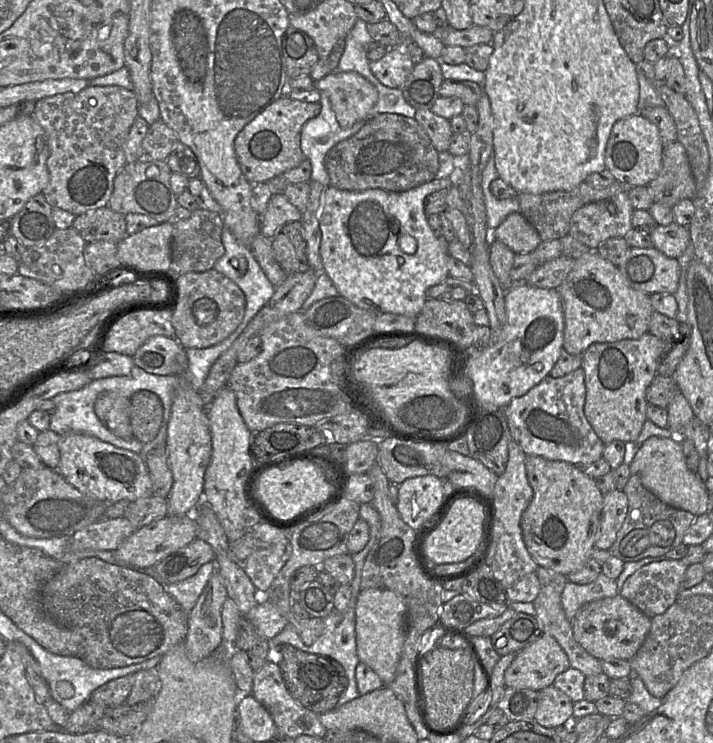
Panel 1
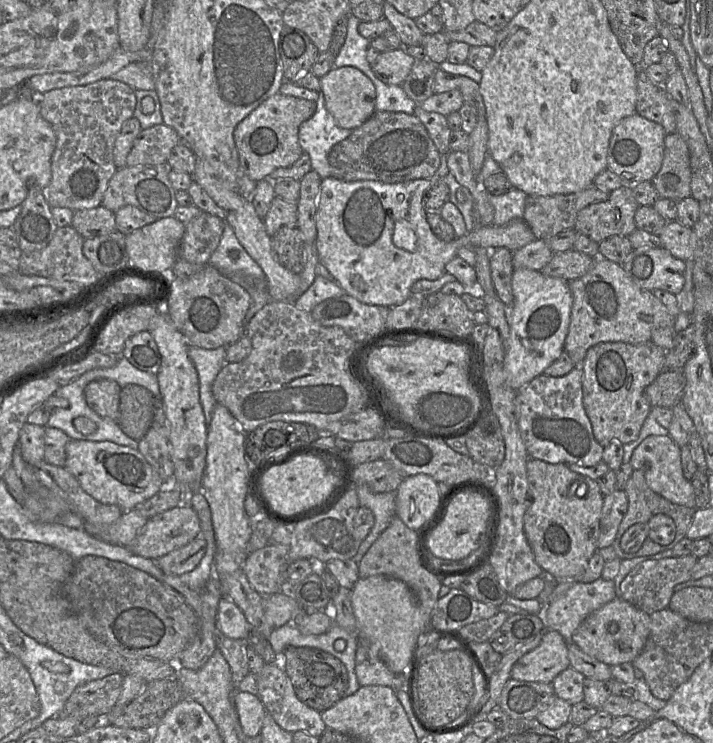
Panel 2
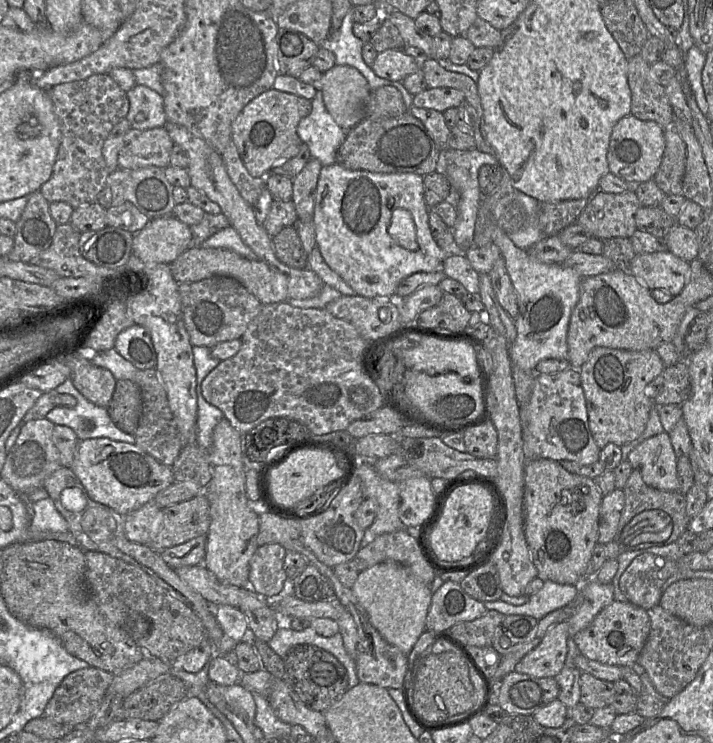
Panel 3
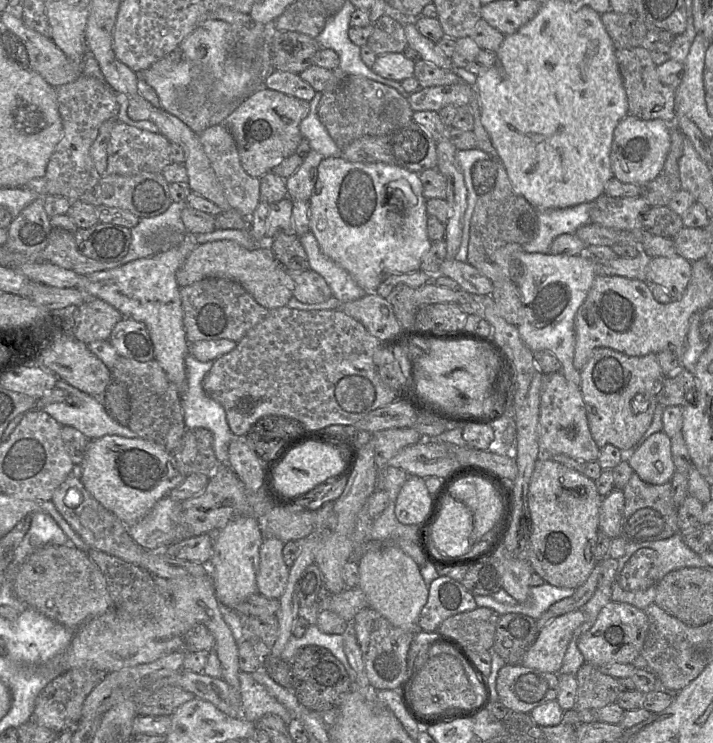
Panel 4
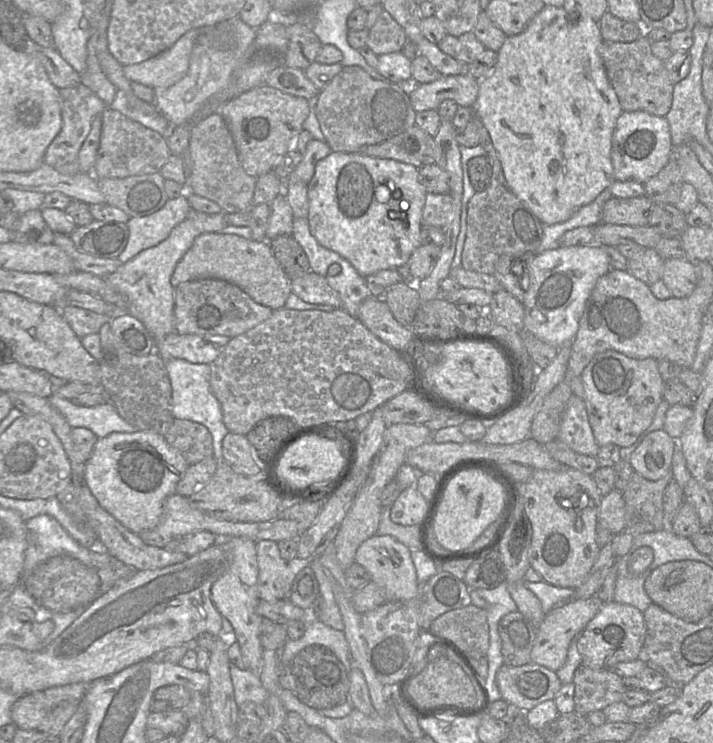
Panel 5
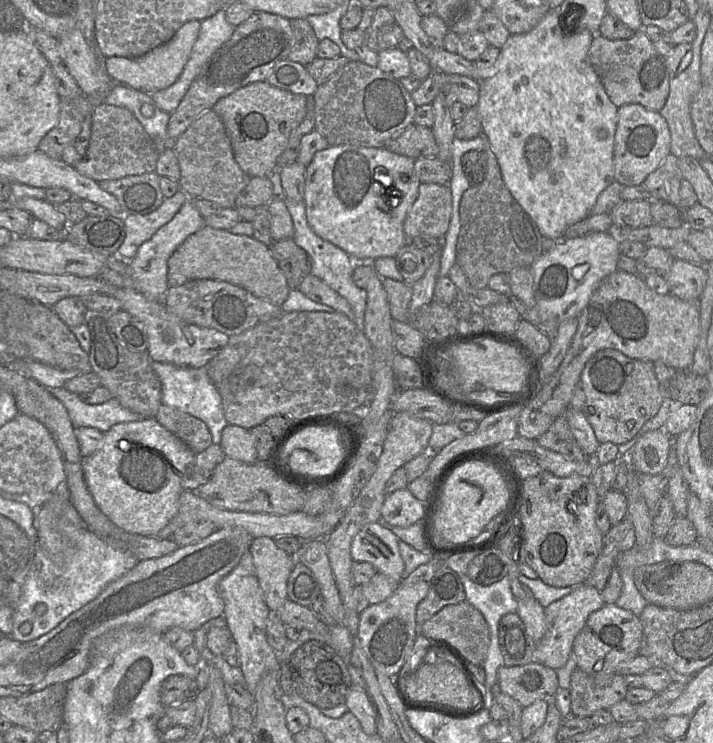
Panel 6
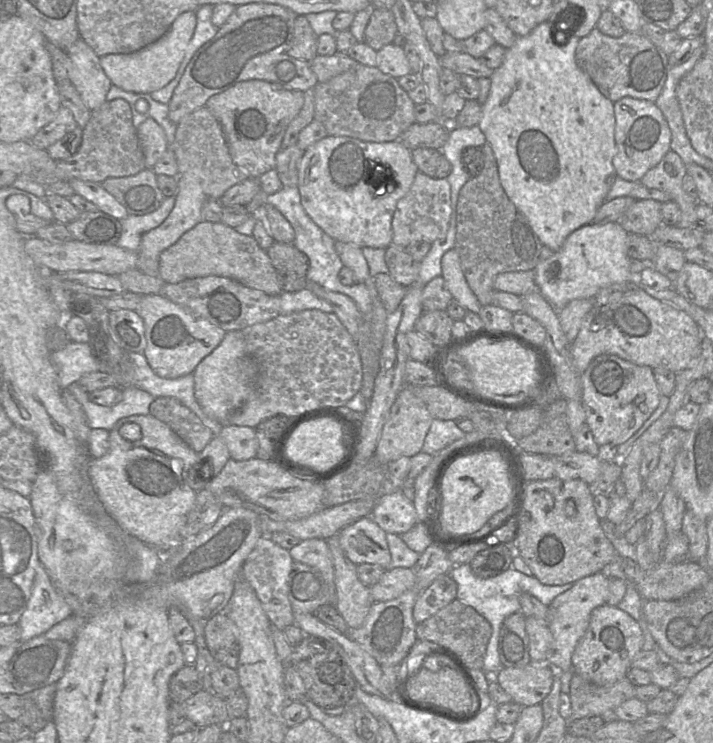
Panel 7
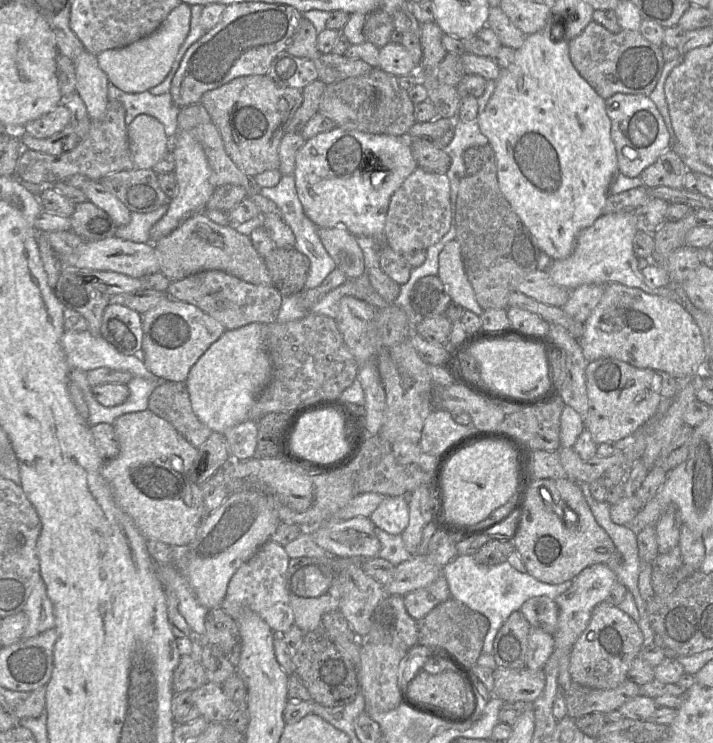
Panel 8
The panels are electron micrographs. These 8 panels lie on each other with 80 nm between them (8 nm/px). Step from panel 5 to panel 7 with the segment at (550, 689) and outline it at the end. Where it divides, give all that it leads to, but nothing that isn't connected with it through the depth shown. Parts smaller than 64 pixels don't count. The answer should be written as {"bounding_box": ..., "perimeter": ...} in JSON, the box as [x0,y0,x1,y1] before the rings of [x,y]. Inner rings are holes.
{"bounding_box":[498,663,554,706],"perimeter":[[[529,663],[524,667],[503,667],[498,671],[498,683],[522,706],[539,704],[551,691],[554,668],[548,664]]]}

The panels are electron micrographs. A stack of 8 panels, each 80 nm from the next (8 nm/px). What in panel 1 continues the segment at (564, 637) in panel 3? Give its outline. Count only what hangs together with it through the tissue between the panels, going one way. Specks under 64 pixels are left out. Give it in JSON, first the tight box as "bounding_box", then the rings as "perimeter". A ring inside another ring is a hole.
{"bounding_box":[505,633,570,691],"perimeter":[[[543,633],[517,653],[505,671],[505,685],[540,691],[553,685],[556,676],[570,667],[563,648],[552,636]]]}

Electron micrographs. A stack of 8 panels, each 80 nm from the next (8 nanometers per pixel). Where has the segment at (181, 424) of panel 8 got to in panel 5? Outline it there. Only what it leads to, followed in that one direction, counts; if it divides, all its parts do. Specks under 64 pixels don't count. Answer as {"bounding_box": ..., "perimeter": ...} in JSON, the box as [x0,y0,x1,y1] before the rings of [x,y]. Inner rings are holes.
{"bounding_box":[165,418,214,465],"perimeter":[[[175,418],[165,438],[182,453],[189,465],[214,454],[212,435],[206,426],[198,422]]]}

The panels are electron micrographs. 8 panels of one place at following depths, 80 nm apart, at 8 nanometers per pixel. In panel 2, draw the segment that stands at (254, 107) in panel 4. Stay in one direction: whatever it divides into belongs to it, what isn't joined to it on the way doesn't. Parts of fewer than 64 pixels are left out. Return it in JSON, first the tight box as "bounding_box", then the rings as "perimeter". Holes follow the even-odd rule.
{"bounding_box":[234,93,316,181],"perimeter":[[[277,93],[255,108],[234,130],[241,169],[254,181],[270,179],[271,173],[294,164],[303,154],[299,143],[299,127],[311,118],[316,102]]]}

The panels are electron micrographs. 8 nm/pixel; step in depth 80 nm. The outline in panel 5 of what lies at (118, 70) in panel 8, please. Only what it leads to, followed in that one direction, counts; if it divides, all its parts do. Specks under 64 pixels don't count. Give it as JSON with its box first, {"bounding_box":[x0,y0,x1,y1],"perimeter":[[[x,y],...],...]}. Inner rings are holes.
{"bounding_box":[123,29,199,88],"perimeter":[[[199,29],[183,34],[171,47],[138,64],[123,66],[130,82],[151,88],[168,88],[180,80],[188,70],[190,55]]]}

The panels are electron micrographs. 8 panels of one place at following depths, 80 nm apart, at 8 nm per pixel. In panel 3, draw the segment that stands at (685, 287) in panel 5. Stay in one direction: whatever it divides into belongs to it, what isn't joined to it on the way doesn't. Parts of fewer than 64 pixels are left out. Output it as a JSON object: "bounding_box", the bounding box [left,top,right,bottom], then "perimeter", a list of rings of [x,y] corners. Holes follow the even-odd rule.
{"bounding_box":[627,251,690,297],"perimeter":[[[670,251],[637,254],[627,271],[649,290],[661,289],[673,297],[679,295],[690,277],[690,263]]]}

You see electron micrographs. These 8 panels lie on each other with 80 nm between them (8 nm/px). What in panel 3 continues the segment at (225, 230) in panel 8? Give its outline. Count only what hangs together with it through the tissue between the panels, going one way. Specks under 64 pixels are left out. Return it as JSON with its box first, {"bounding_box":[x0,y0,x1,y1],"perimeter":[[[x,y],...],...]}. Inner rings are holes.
{"bounding_box":[170,246,288,304],"perimeter":[[[191,246],[170,264],[174,279],[180,284],[196,282],[212,276],[227,276],[239,281],[262,304],[288,301],[288,291],[282,277],[260,259],[250,260],[226,248]]]}

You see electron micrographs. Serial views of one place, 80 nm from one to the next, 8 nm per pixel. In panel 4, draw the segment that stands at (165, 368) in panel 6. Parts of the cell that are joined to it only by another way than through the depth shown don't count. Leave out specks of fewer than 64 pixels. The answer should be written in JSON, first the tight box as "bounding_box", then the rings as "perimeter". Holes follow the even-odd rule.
{"bounding_box":[181,353,235,463],"perimeter":[[[190,353],[186,356],[187,390],[181,395],[181,406],[186,428],[201,427],[210,430],[214,438],[214,453],[217,461],[219,463],[227,463],[228,447],[235,436],[229,428],[223,406],[209,397],[202,387],[202,380],[211,370],[213,363],[214,361],[201,362]]]}

